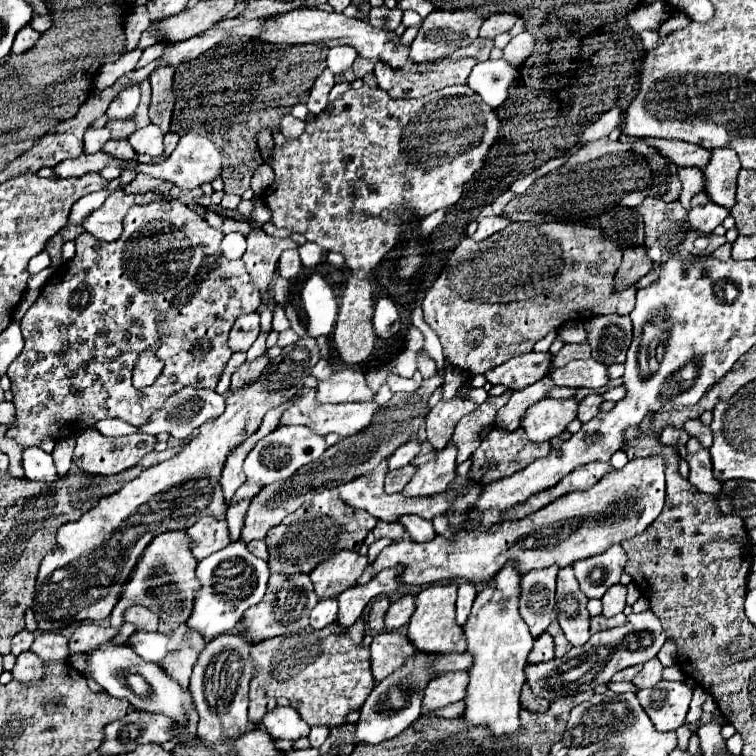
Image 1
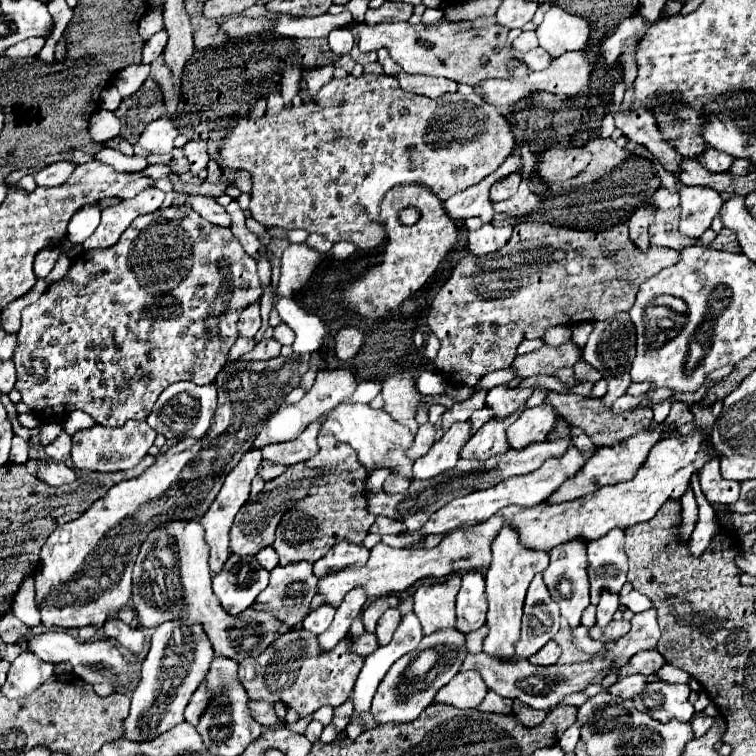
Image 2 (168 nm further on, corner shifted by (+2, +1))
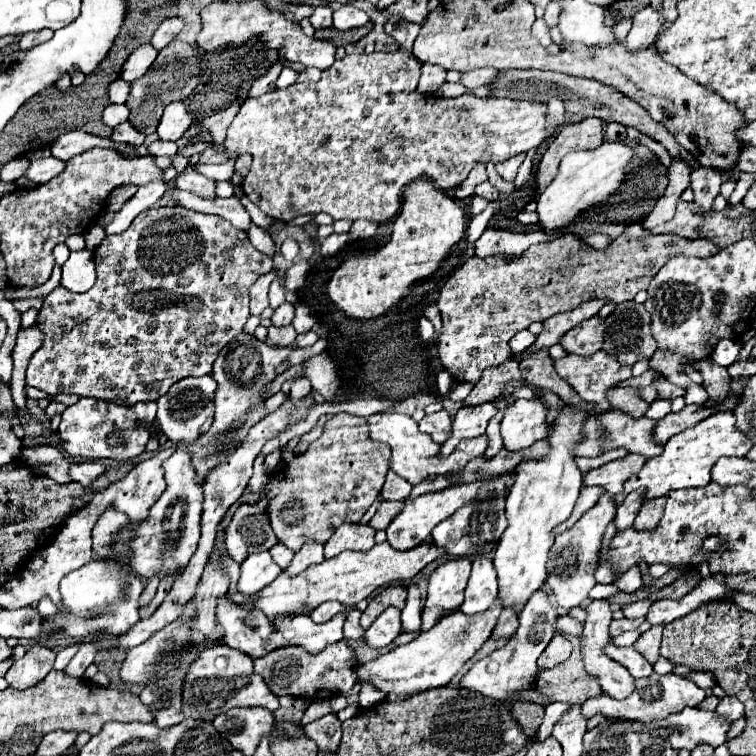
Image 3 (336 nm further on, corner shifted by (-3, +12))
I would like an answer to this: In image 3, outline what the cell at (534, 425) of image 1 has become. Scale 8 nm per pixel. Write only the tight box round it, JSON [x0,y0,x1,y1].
[501,400,549,452]

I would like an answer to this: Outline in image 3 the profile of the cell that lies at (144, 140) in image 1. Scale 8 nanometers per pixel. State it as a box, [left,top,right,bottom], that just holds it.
[157,102,193,142]

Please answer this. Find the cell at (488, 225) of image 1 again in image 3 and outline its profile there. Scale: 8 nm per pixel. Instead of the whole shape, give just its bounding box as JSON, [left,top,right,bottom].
[475,228,557,258]

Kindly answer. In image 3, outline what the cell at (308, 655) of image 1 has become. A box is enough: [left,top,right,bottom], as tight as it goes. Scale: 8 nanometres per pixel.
[255,640,357,700]

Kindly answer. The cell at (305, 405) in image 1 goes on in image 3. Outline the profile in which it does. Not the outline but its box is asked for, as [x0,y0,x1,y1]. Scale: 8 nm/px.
[367,412,487,486]

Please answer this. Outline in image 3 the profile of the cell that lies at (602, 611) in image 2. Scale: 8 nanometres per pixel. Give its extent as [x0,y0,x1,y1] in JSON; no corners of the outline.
[581,600,633,700]

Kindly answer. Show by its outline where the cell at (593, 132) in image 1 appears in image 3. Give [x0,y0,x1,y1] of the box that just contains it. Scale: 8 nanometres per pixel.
[623,6,665,51]

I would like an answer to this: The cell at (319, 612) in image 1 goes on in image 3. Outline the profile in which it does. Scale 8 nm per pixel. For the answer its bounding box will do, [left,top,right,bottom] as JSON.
[311,602,345,622]

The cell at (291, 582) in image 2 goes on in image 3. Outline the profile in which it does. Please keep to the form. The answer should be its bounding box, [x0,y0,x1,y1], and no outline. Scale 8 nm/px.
[287,542,325,576]

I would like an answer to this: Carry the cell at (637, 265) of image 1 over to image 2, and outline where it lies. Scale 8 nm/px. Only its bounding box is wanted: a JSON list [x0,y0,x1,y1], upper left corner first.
[628,207,652,251]

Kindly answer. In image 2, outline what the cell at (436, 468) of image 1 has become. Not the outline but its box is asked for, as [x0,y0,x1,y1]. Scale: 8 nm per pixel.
[412,421,470,479]

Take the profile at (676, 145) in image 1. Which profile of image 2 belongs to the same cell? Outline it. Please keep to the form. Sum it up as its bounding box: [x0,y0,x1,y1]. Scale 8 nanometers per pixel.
[696,147,734,173]

